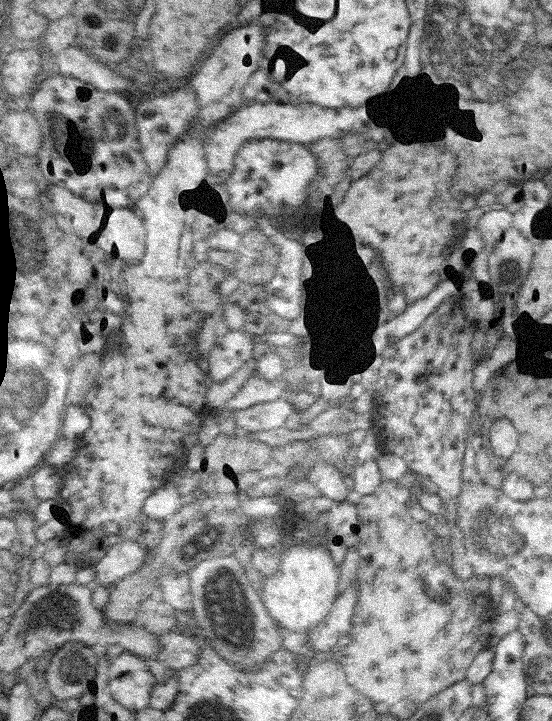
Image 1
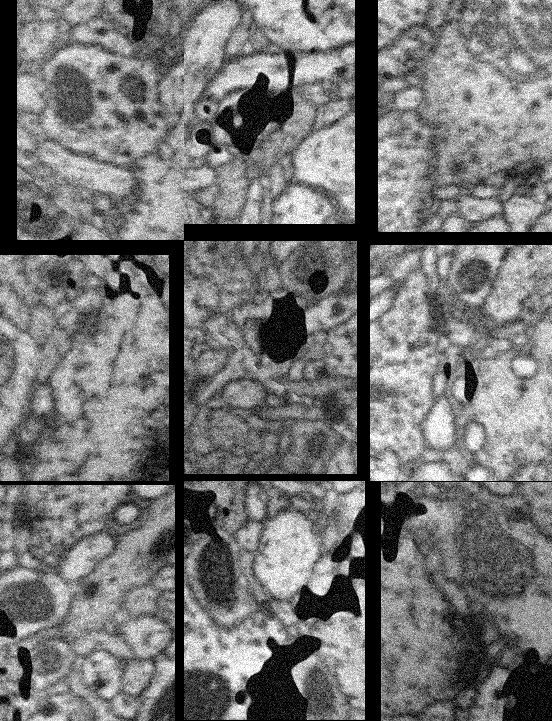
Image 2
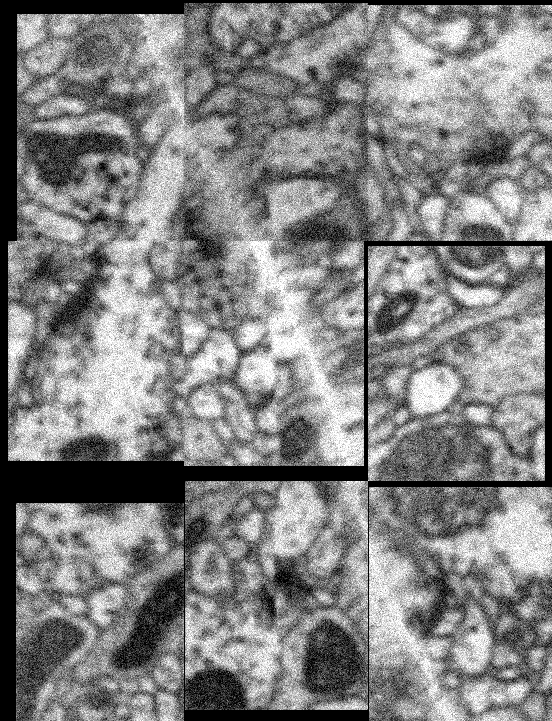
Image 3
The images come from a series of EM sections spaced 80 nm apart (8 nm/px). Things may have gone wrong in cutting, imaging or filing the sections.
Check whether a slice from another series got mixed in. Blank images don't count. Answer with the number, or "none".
none

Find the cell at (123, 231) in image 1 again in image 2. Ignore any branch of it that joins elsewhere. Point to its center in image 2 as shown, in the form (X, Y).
(80, 171)

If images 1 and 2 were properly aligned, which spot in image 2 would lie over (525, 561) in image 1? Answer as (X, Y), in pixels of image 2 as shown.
(529, 592)

